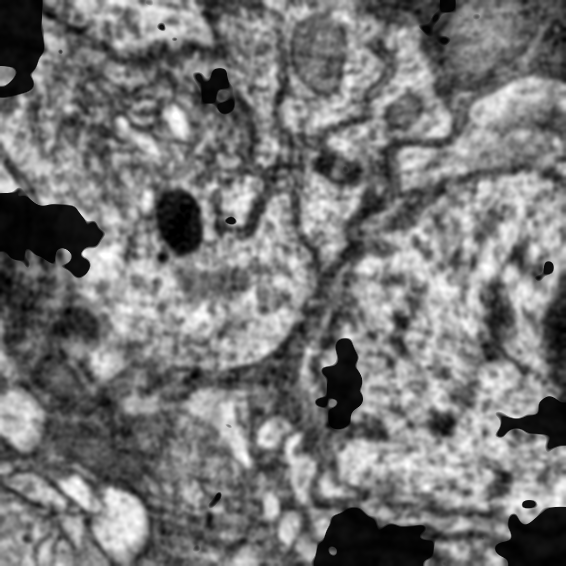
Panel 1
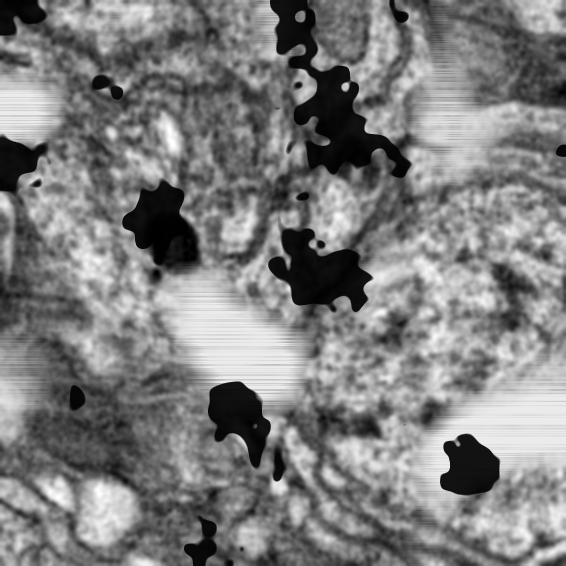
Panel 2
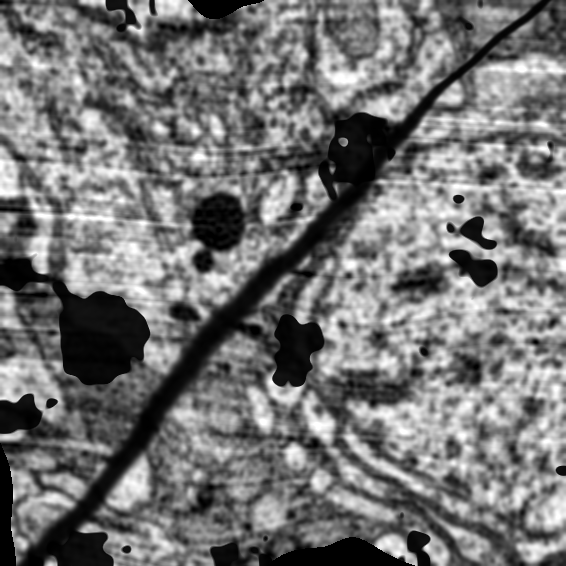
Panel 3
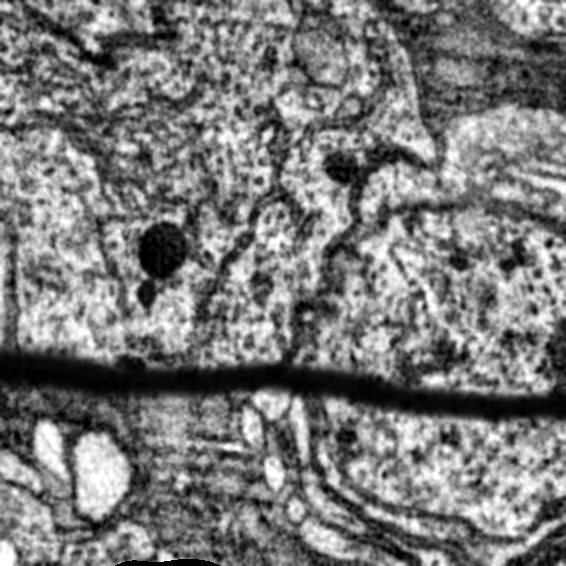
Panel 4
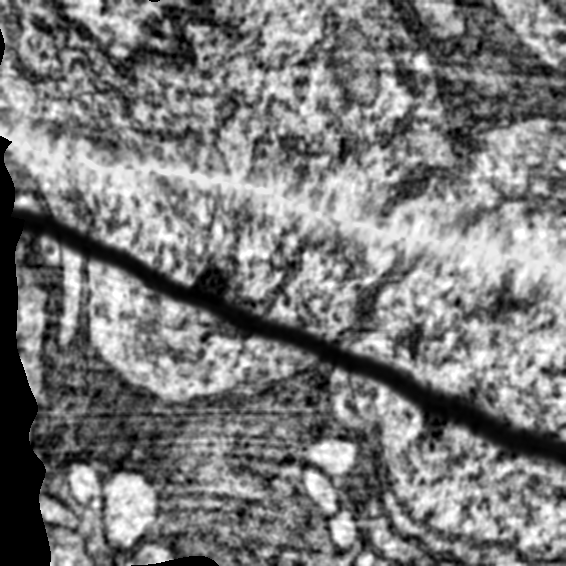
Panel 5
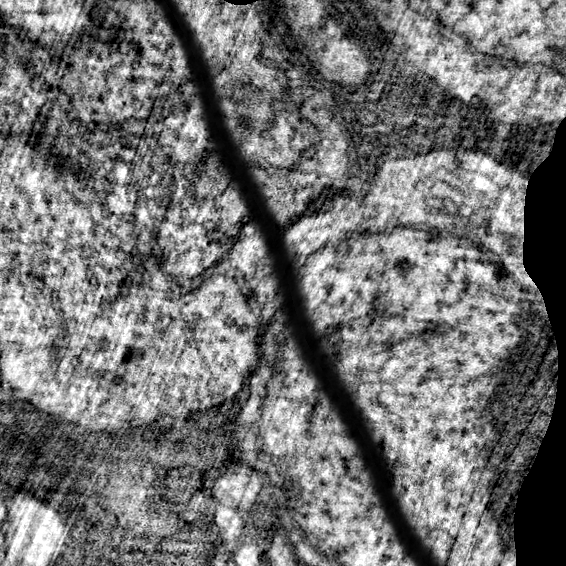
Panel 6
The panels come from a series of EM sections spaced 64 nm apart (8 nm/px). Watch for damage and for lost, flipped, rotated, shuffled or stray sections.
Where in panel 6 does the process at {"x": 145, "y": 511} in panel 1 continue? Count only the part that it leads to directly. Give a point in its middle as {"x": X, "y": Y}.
{"x": 35, "y": 538}

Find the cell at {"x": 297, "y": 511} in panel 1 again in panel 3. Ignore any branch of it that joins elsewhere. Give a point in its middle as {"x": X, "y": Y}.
{"x": 322, "y": 477}

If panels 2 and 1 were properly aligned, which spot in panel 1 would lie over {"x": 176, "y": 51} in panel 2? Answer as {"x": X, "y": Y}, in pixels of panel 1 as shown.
{"x": 189, "y": 57}

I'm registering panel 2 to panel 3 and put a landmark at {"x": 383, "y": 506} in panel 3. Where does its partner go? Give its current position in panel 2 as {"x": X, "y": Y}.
{"x": 354, "y": 547}

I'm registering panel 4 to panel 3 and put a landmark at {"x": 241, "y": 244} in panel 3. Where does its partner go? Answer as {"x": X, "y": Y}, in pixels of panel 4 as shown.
{"x": 186, "y": 275}

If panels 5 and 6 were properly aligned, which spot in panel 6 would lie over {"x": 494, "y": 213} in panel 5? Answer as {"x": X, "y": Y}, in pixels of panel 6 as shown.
{"x": 391, "y": 239}

